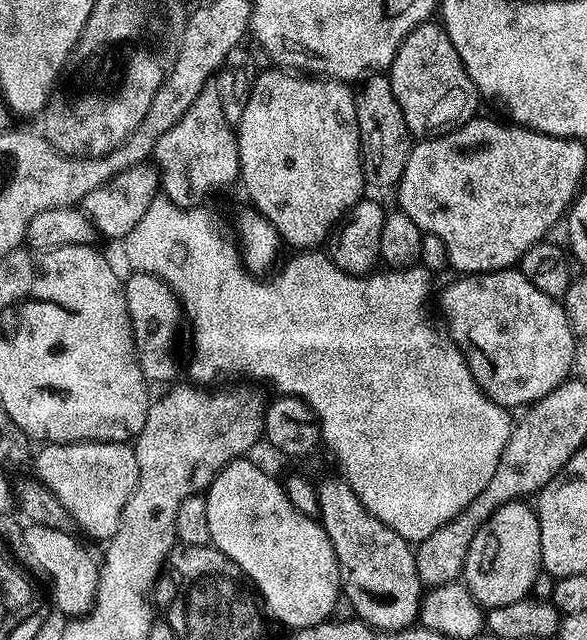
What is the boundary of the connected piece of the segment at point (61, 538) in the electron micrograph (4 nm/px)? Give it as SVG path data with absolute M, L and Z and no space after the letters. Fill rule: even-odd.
M30 524L23 526L23 535L25 536L26 557L32 558L45 573L51 577L51 594L55 597L55 606L66 616L82 616L87 613L95 604L95 593L99 583L100 563L95 562L87 555L87 550L81 543L75 539L74 533L66 534L57 528L45 528L44 526L33 526Z

